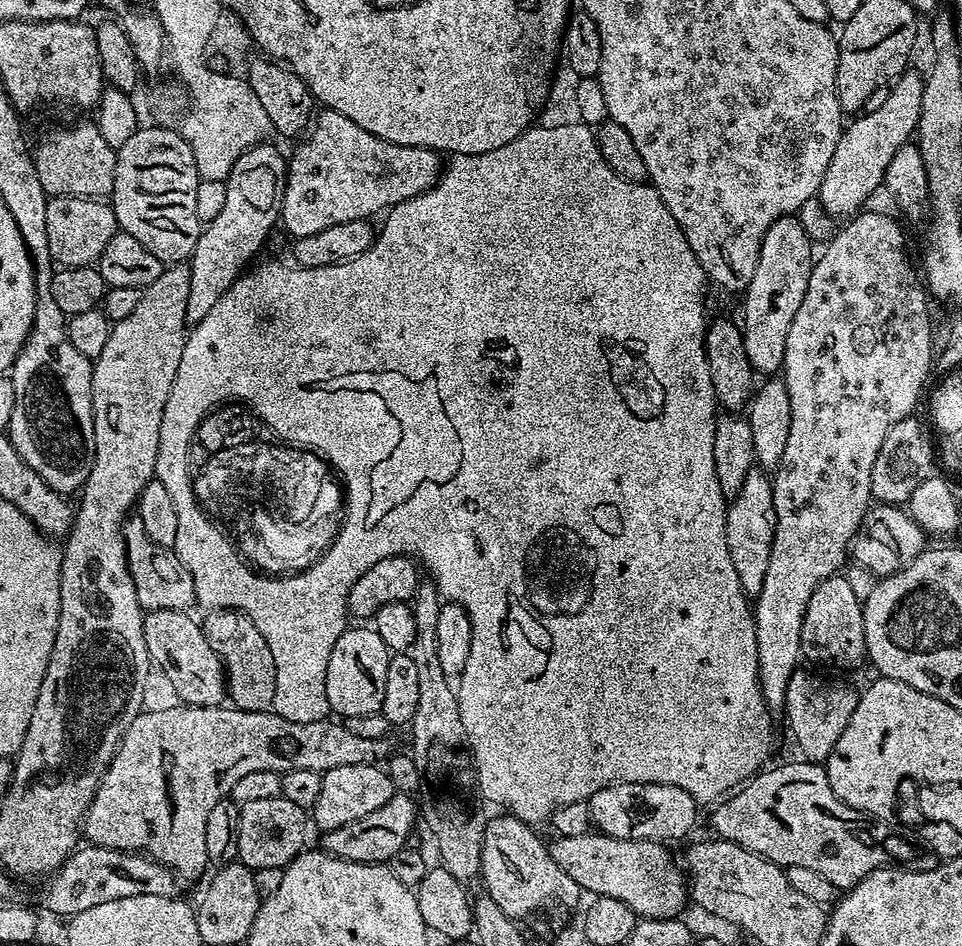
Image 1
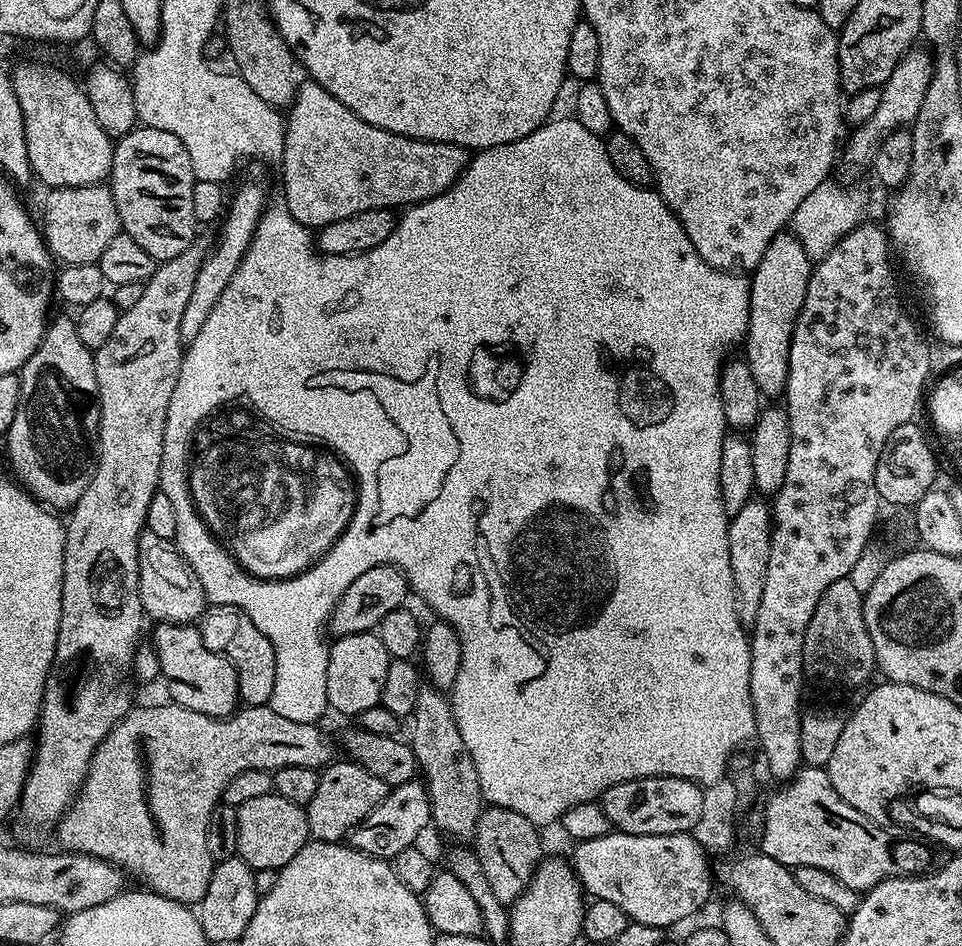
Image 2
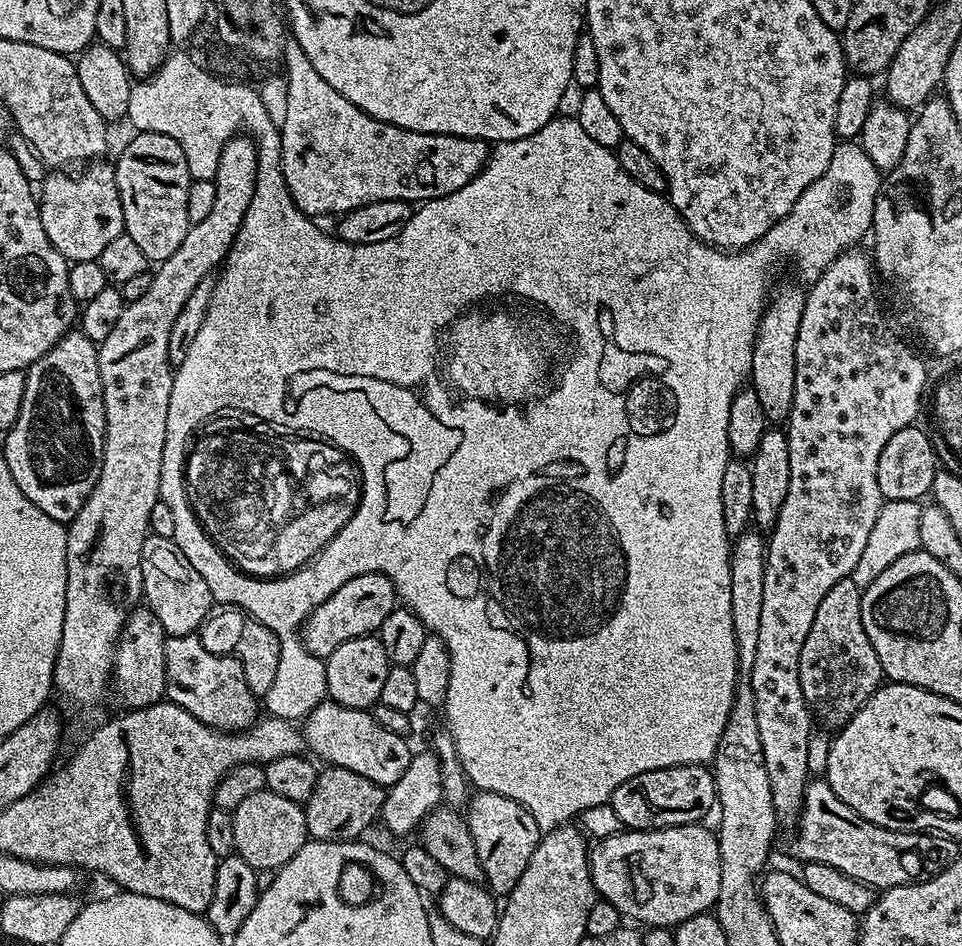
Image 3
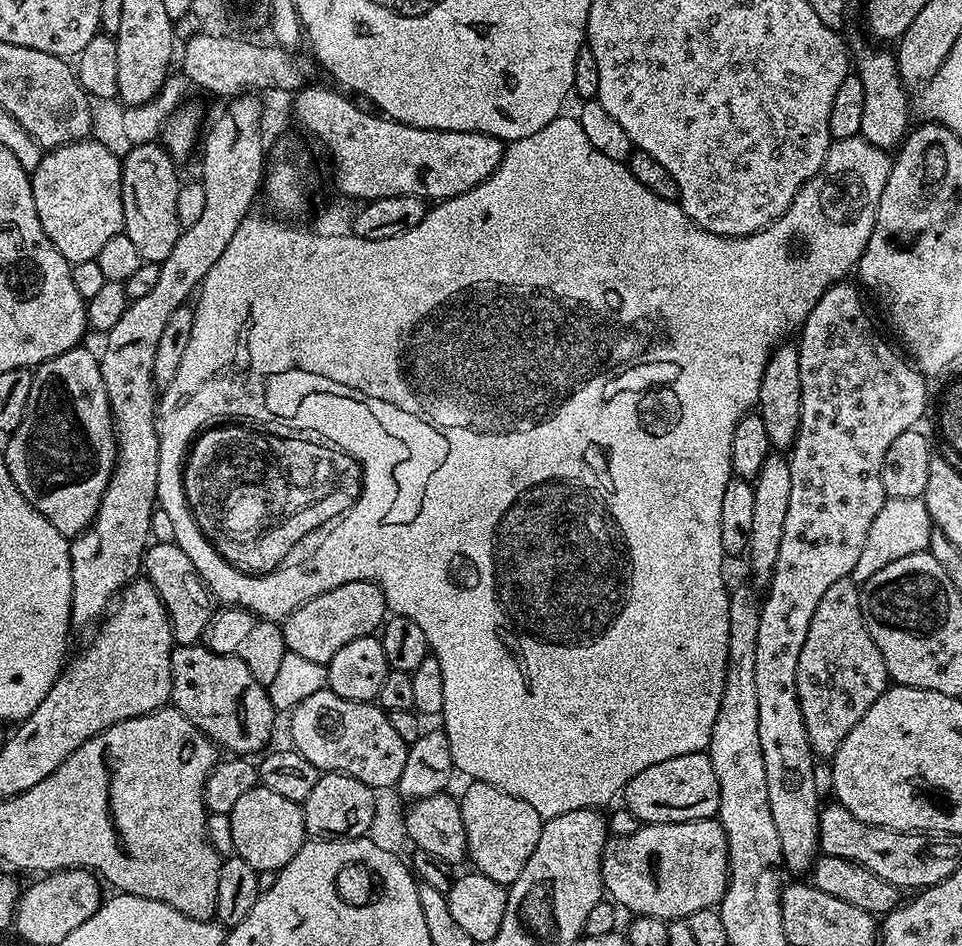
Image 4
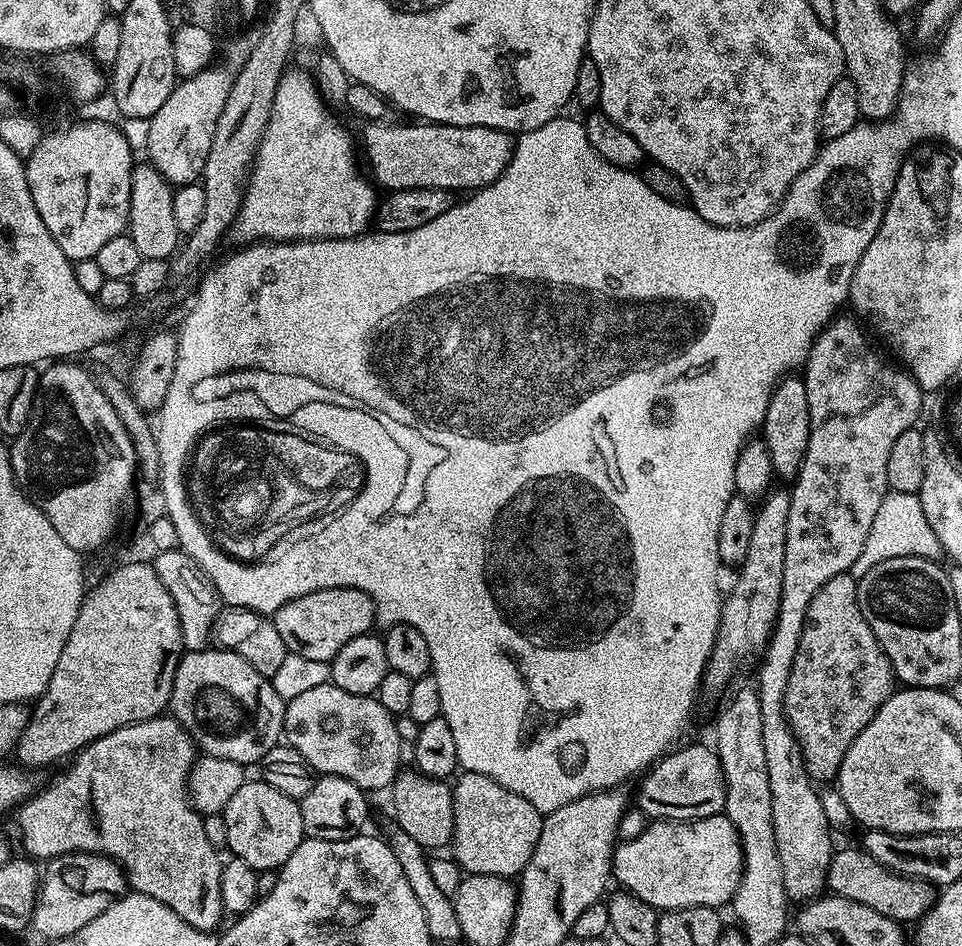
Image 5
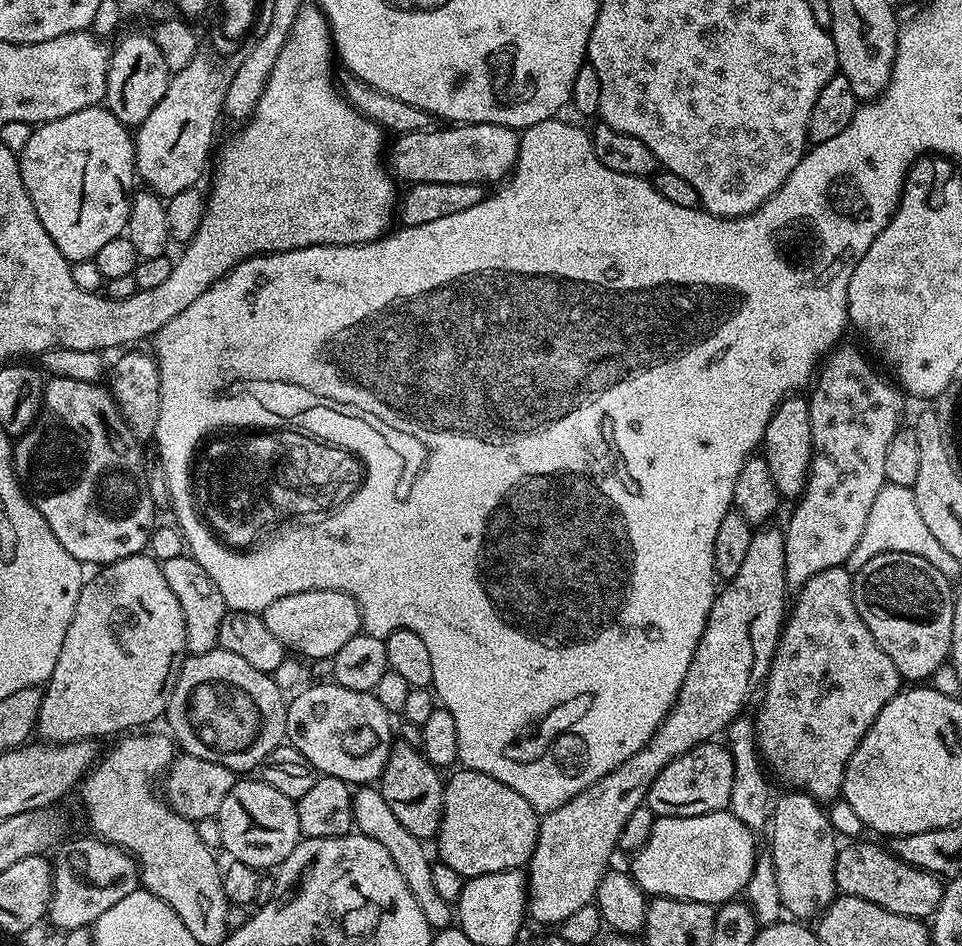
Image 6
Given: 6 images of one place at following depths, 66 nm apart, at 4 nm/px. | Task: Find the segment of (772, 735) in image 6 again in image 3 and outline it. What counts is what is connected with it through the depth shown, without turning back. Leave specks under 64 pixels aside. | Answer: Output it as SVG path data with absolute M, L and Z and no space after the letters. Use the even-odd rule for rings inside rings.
M851 578L838 582L822 598L810 634L802 642L800 681L802 694L815 719L831 730L839 730L854 718L854 714L885 683L882 662L866 638L866 626L862 626L861 588Z

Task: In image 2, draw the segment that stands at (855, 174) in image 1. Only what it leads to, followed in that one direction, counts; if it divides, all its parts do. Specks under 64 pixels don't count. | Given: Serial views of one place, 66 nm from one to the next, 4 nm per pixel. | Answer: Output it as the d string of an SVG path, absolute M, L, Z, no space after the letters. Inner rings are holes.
M913 50L900 59L898 66L894 66L894 74L886 78L880 88L878 108L870 119L862 125L851 129L852 137L848 140L848 160L852 164L867 165L875 156L877 146L886 135L895 130L903 129L918 118L918 110L922 110L922 101L926 98L926 90L930 86L932 77L933 57L927 51Z

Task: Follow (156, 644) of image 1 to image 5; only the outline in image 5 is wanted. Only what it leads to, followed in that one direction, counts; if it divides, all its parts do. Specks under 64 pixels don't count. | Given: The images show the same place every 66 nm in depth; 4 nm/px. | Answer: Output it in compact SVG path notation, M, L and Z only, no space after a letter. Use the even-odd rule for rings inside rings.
M209 646L203 652L185 651L181 655L174 674L170 715L187 730L193 744L203 755L230 758L230 762L256 766L269 750L281 743L285 703L278 690L274 690L271 679L258 674L246 658L238 658L238 654Z

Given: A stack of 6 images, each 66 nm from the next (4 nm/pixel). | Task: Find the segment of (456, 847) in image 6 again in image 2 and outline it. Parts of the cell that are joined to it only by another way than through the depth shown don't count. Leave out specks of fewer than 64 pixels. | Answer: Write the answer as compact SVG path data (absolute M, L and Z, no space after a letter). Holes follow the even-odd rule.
M488 806L478 818L474 851L482 870L486 870L486 878L490 882L490 890L494 890L494 898L498 898L498 902L506 906L511 906L523 894L540 865L540 836L536 832L539 832L537 825L522 818L522 814L514 814L514 810Z

